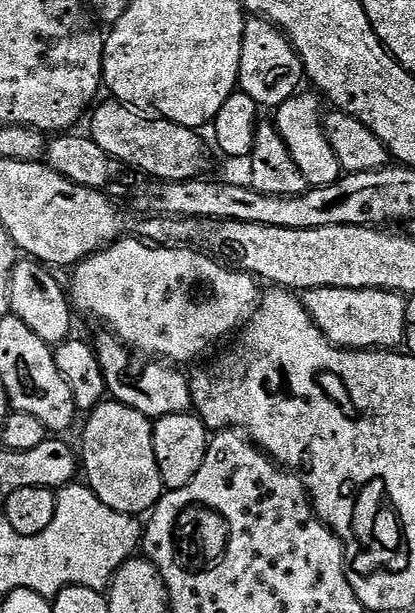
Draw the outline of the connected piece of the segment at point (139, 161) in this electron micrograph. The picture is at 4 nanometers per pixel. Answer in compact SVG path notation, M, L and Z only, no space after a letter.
M108 100L101 107L98 105L88 119L88 133L115 160L124 162L134 171L142 170L153 180L178 182L196 178L202 173L205 162L205 146L201 143L200 133L186 126L168 122L165 118L142 116L134 112L124 102Z

